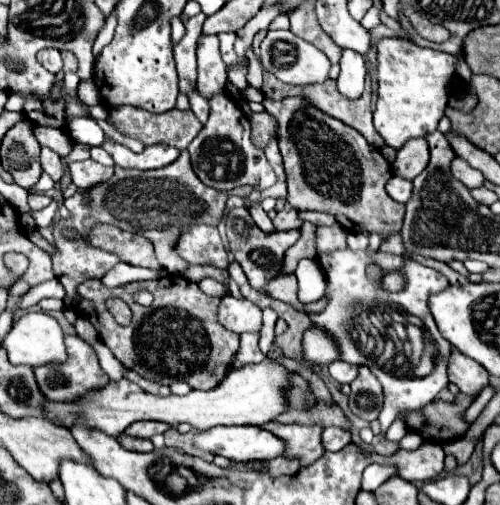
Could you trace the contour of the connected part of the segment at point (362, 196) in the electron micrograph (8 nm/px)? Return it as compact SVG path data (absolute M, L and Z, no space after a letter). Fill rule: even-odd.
M284 98L280 102L264 100L264 108L278 120L278 146L284 158L284 168L288 176L288 204L294 210L314 210L328 212L336 216L336 222L344 226L348 232L360 234L380 234L382 240L388 240L394 232L402 230L404 220L404 204L394 202L386 194L386 182L394 176L390 162L380 154L378 148L370 146L366 138L344 122L336 122L334 118L314 110L314 106L306 104L302 98Z

